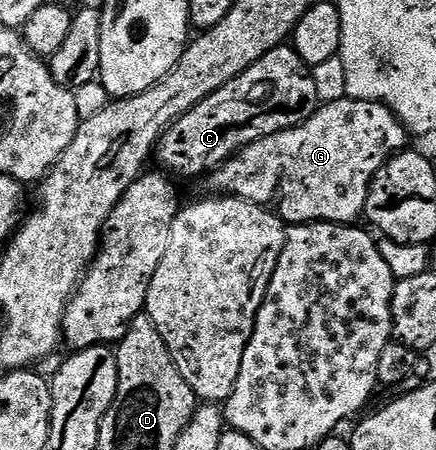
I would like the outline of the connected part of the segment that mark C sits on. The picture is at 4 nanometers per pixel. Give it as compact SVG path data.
M281 45L254 61L254 65L234 77L234 81L207 95L182 118L175 119L161 135L154 159L173 176L204 177L217 171L226 160L233 159L239 151L246 149L246 145L254 145L254 141L262 141L262 137L302 125L314 117L321 106L312 68L298 57L291 45Z

